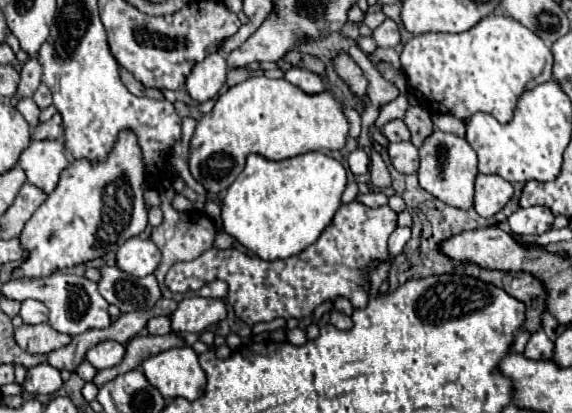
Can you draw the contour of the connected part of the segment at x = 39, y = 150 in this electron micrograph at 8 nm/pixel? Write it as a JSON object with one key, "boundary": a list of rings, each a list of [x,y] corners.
{"boundary":[[[31,140],[19,162],[27,174],[27,182],[35,184],[47,194],[55,190],[61,170],[69,164],[63,140]]]}

